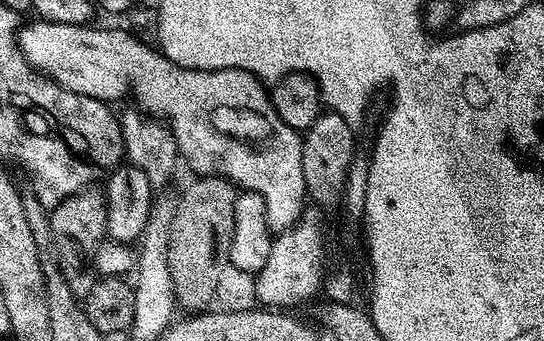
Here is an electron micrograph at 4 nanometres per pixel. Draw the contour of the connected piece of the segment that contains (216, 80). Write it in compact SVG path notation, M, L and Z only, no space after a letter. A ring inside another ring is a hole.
M33 19L29 26L17 35L21 54L39 73L52 81L58 81L63 88L79 95L94 97L106 103L114 103L125 97L133 89L136 104L148 116L163 119L173 132L177 152L194 169L194 174L203 177L226 177L242 190L255 191L267 203L267 223L274 234L287 232L303 217L307 194L303 179L303 140L296 129L287 127L275 111L270 90L260 77L242 69L220 69L219 71L199 71L184 69L169 61L156 48L148 49L143 42L124 33L121 29L93 29L92 24L68 25Z

